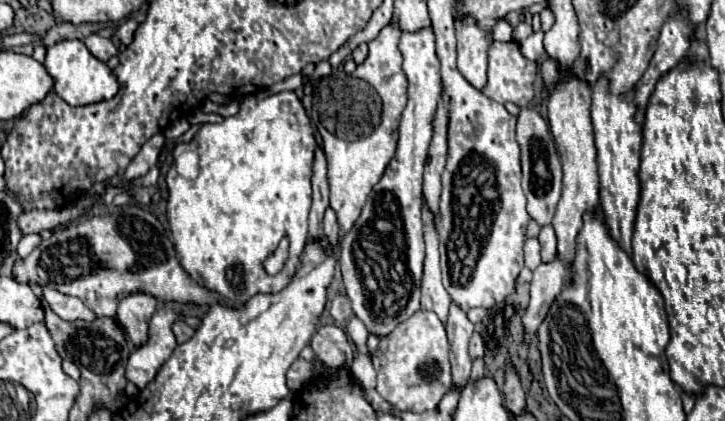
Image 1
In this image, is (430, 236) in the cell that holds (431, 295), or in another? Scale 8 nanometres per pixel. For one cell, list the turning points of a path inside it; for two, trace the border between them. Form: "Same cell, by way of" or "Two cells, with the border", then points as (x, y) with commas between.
Same cell, by way of (432, 266)

